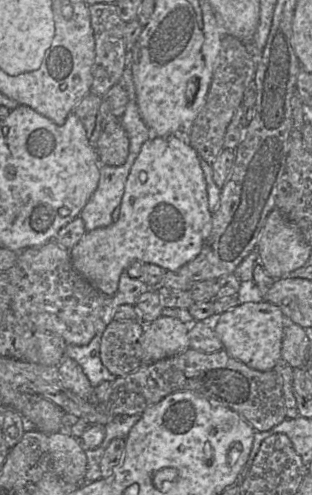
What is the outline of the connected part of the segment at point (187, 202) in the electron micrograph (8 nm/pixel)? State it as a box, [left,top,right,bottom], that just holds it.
[69,135,212,296]

